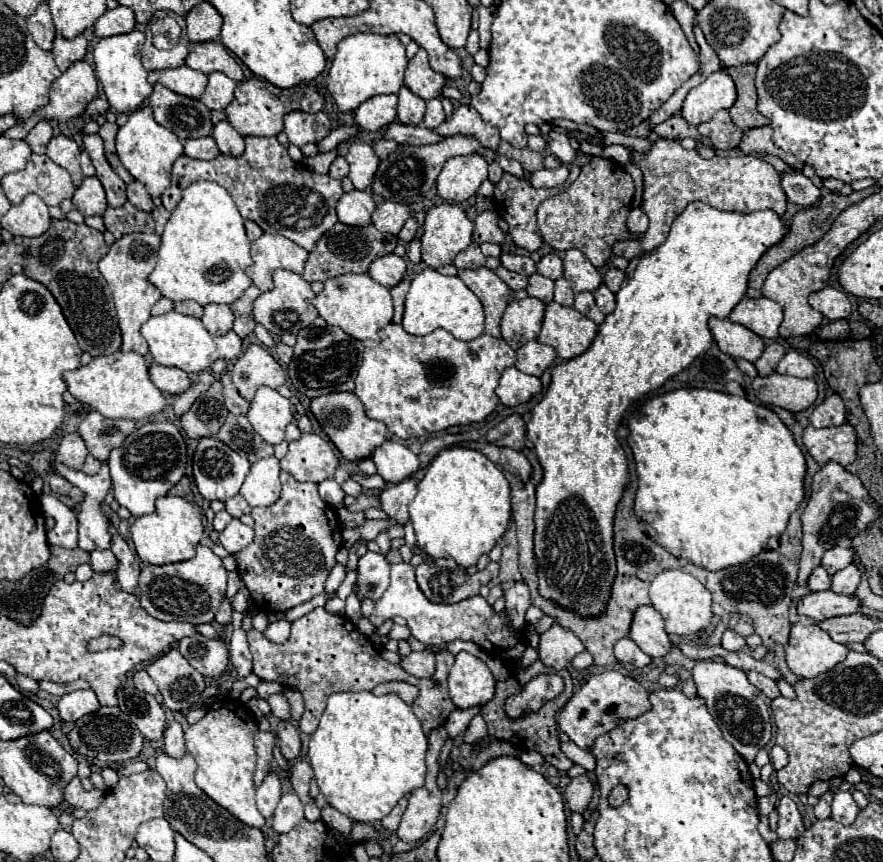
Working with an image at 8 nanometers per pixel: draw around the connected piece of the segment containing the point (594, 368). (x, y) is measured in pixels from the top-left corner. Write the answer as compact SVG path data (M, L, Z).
M694 201L690 203L672 223L670 227L670 235L668 239L654 251L650 253L644 253L636 259L636 267L632 267L632 273L628 275L628 269L626 269L626 279L620 287L620 291L616 293L616 309L614 313L610 313L606 317L606 321L600 325L598 329L598 335L594 339L594 343L590 345L590 349L570 361L564 361L560 365L556 365L552 369L552 383L548 387L548 391L544 393L544 399L532 409L532 417L526 425L526 433L528 433L528 439L534 443L534 451L538 455L538 461L542 465L542 481L538 483L536 487L536 515L534 515L534 523L536 523L536 531L534 531L534 553L536 553L536 559L538 559L538 593L544 597L544 599L550 599L554 601L558 607L562 609L570 609L574 613L578 613L580 617L600 617L604 611L606 611L606 603L610 599L610 591L612 591L612 583L614 583L614 577L616 577L616 555L614 555L614 513L616 513L616 507L624 495L624 489L626 485L630 483L630 475L628 475L628 463L626 463L626 455L616 439L616 429L618 429L618 423L624 415L624 411L630 407L632 401L648 395L650 391L656 391L660 389L670 377L678 375L682 369L686 369L688 365L692 365L692 361L706 353L712 345L712 333L708 329L708 319L710 317L728 317L730 311L738 305L738 301L746 295L746 287L748 287L748 275L750 271L754 269L754 265L758 263L758 259L762 257L762 253L766 249L770 249L772 245L780 243L780 239L786 235L786 227L782 223L782 219L766 209L766 211L756 211L756 213L748 213L748 215L742 215L742 213L728 213L728 211L718 211L702 201Z

